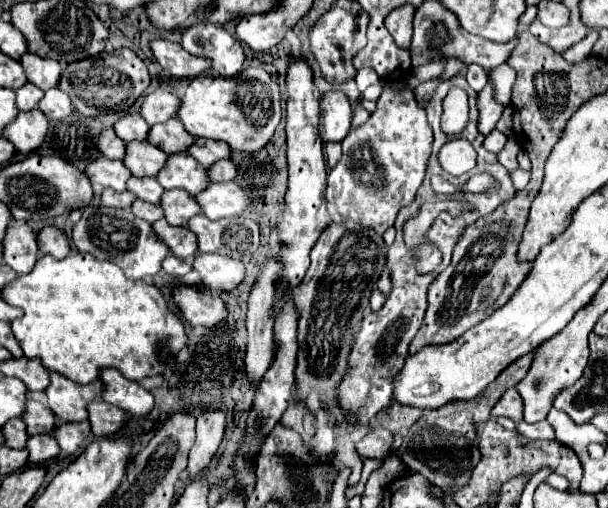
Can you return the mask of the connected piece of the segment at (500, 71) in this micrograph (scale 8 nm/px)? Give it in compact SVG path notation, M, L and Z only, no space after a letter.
M508 61L492 71L492 79L496 85L496 101L502 105L508 105L510 103L510 89L514 83L514 71L512 71L512 67L508 67Z

